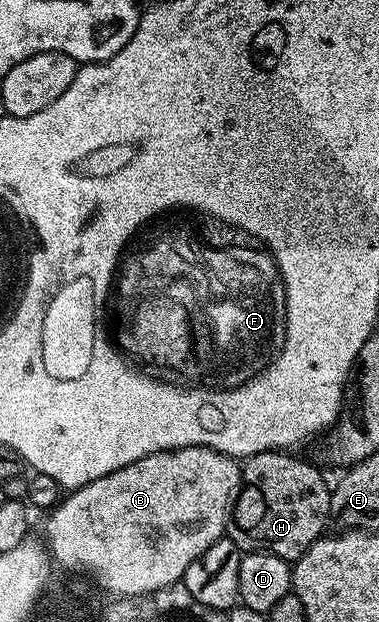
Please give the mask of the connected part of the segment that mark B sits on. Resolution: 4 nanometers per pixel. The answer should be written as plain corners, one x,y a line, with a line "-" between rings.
175,447
173,451
158,451
92,481
87,487
71,490
67,494
70,496
46,523
50,551
62,562
59,564
63,568
97,572
97,582
103,588
106,586
111,596
165,591
185,576
192,561
199,559
217,539
227,534
241,490
242,469
231,456
210,447

